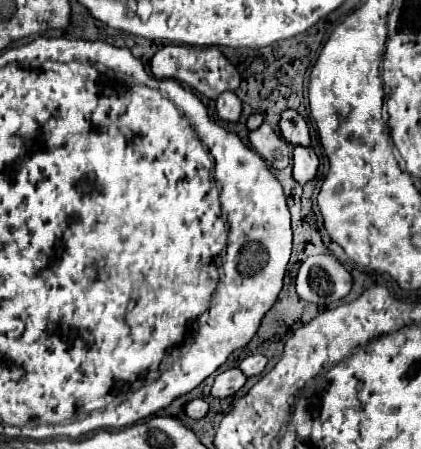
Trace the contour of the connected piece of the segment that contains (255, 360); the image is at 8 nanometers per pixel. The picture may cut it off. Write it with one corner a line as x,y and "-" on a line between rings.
252,354
252,356
246,356
246,358
240,362
240,370
242,370
246,376
258,376
258,374
264,370
266,362
268,362
266,356

